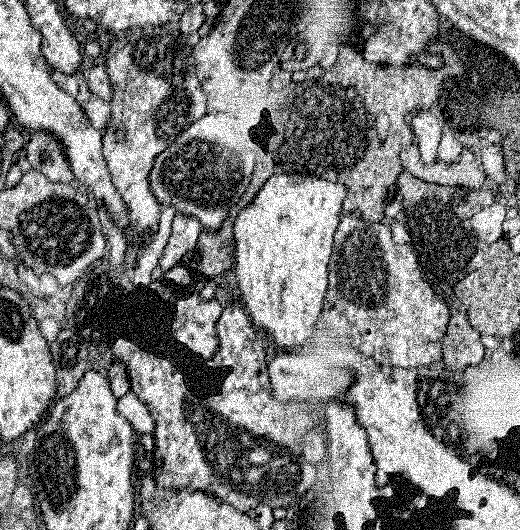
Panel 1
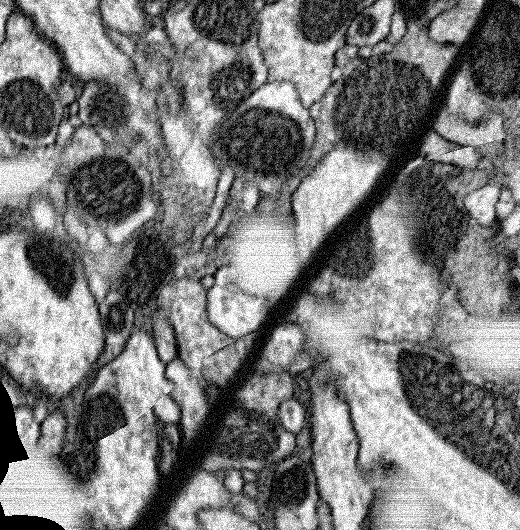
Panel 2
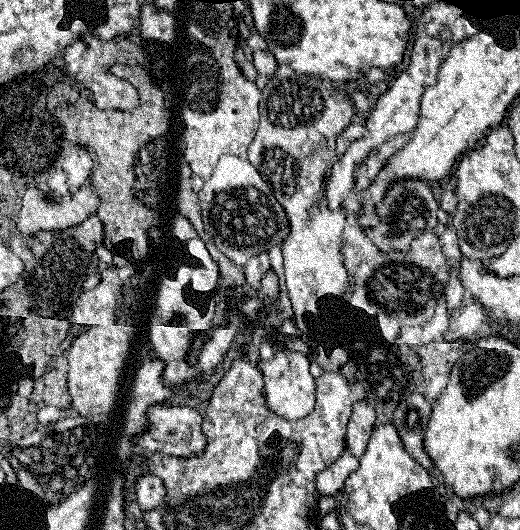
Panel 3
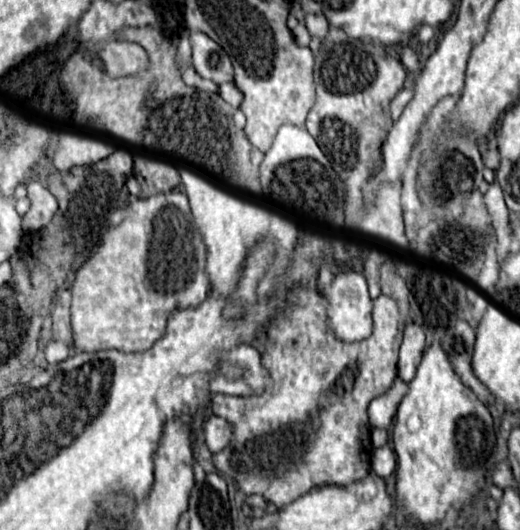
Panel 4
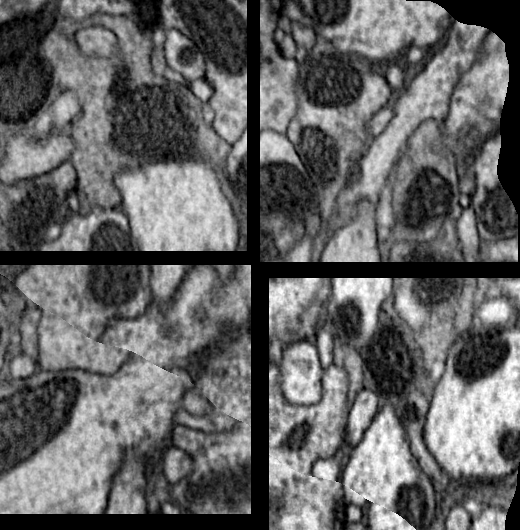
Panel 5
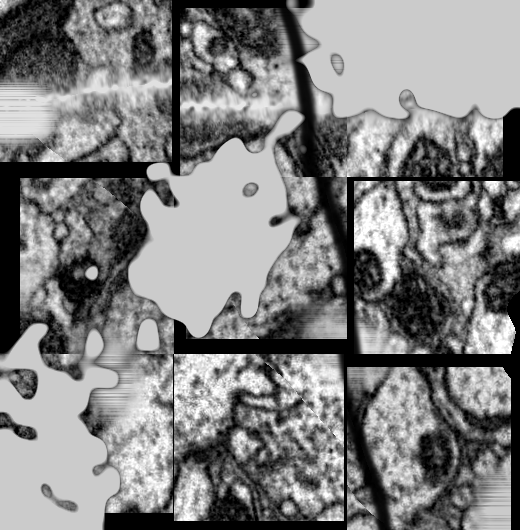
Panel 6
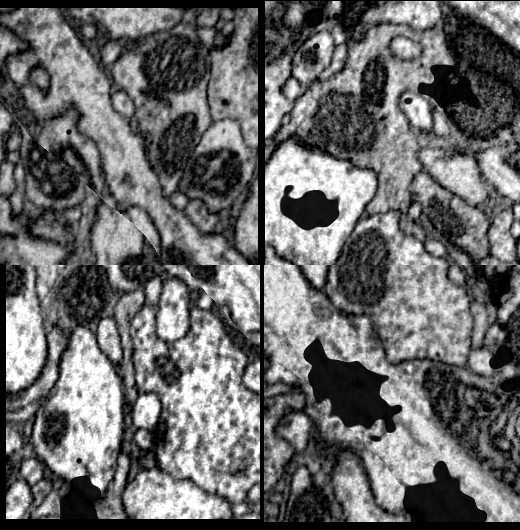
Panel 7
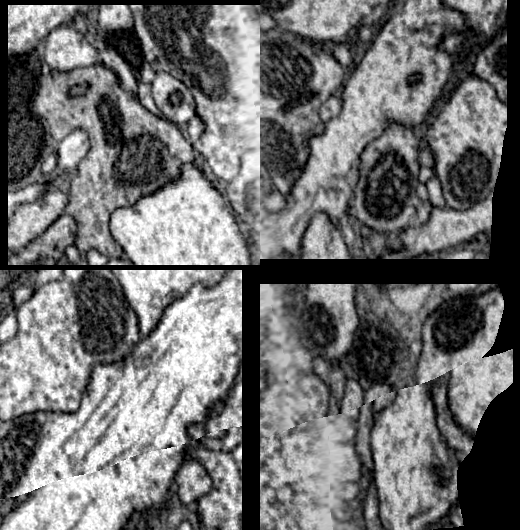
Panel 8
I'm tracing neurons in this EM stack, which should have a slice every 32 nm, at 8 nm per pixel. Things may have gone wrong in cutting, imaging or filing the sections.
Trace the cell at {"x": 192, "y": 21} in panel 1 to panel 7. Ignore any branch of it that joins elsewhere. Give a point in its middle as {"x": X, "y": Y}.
{"x": 208, "y": 17}

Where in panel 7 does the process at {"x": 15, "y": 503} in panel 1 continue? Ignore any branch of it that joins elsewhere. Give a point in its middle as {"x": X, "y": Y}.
{"x": 31, "y": 472}

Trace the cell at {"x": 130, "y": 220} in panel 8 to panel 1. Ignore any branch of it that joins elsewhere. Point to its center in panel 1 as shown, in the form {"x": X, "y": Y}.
{"x": 282, "y": 240}

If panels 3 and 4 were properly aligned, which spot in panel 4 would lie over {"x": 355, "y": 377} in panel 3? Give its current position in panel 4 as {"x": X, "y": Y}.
{"x": 408, "y": 300}

